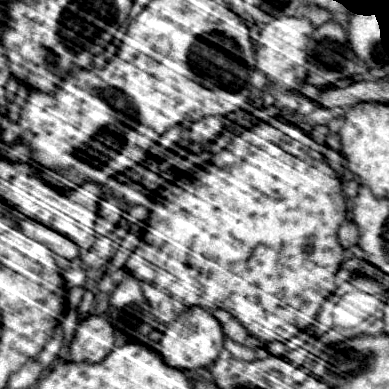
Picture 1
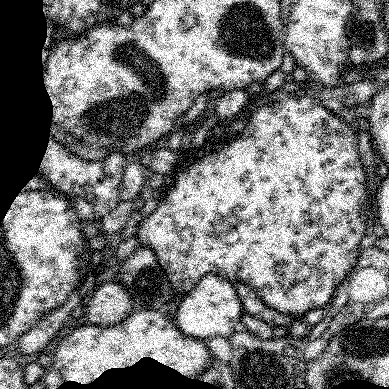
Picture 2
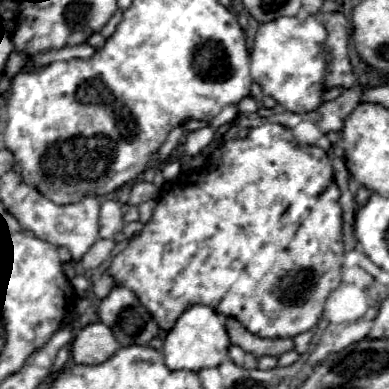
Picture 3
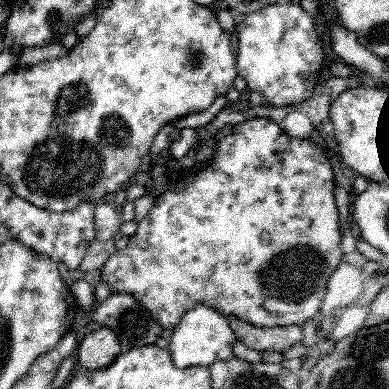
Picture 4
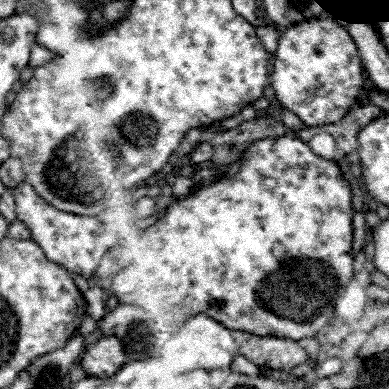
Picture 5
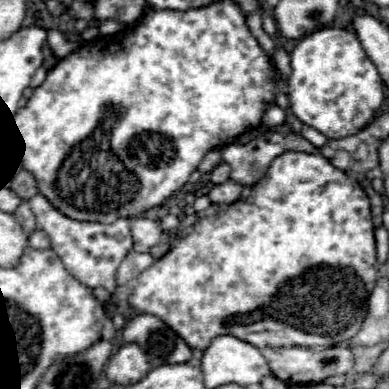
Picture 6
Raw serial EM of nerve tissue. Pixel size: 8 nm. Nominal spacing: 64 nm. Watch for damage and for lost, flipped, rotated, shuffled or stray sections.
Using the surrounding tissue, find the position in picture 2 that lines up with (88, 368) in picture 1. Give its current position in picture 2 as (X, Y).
(102, 330)

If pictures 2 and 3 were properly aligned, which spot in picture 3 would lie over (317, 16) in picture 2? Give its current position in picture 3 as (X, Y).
(284, 41)

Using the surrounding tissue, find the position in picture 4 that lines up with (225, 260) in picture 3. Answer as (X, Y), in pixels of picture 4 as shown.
(223, 254)

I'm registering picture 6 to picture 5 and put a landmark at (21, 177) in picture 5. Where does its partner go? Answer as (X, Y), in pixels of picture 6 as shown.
(38, 186)

